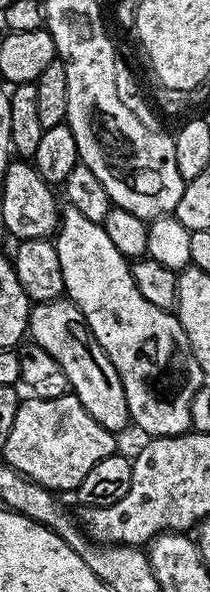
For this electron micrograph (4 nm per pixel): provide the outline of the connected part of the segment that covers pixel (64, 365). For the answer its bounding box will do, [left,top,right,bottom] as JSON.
[28,296,130,432]

